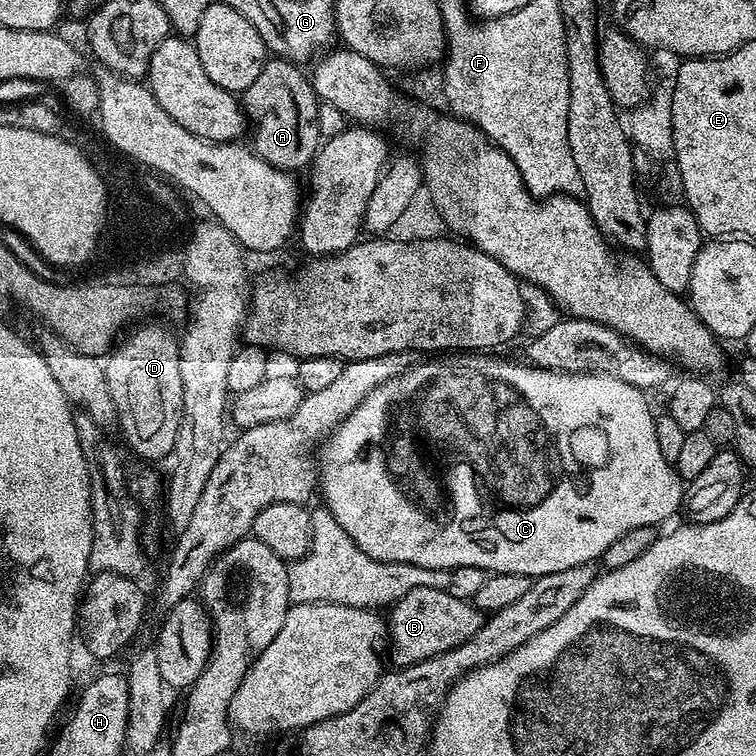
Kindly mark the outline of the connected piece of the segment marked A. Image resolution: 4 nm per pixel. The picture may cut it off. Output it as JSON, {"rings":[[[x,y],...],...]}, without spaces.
{"rings":[[[283,58],[265,59],[262,66],[262,74],[254,78],[253,84],[242,93],[242,107],[244,115],[250,121],[250,132],[253,132],[250,147],[257,156],[270,162],[276,168],[285,170],[307,169],[316,157],[316,150],[322,143],[320,135],[318,116],[321,101],[312,88],[312,81],[306,75],[299,63]]]}

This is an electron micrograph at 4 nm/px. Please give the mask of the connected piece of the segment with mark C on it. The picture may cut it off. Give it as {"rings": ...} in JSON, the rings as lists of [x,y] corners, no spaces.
{"rings":[[[487,351],[453,352],[421,360],[424,360],[421,364],[419,362],[413,363],[405,368],[404,371],[399,372],[394,378],[390,378],[386,382],[382,382],[374,390],[370,390],[370,394],[366,394],[364,401],[328,435],[324,443],[319,445],[318,448],[318,492],[321,497],[324,495],[323,503],[330,514],[337,519],[338,525],[342,526],[342,530],[366,554],[374,557],[374,559],[381,560],[384,563],[413,563],[414,566],[418,567],[445,570],[451,570],[458,566],[478,566],[492,574],[505,572],[506,574],[522,574],[529,578],[535,578],[546,574],[554,574],[558,570],[573,568],[579,564],[590,564],[599,561],[603,557],[604,551],[610,546],[614,546],[614,542],[618,542],[618,538],[622,534],[626,534],[630,530],[638,530],[638,526],[663,525],[663,520],[670,519],[679,508],[681,511],[682,501],[686,496],[685,485],[676,473],[673,461],[667,460],[662,455],[662,446],[658,446],[656,416],[654,411],[652,412],[651,406],[648,405],[647,398],[644,397],[647,395],[641,389],[630,386],[630,382],[622,382],[618,378],[607,376],[601,372],[551,372],[549,368],[538,368],[527,362],[519,364],[516,360],[503,360],[500,354],[489,354]]]}

